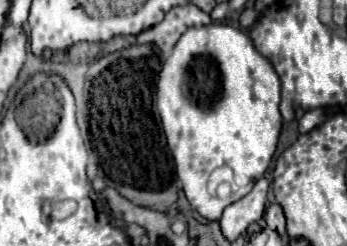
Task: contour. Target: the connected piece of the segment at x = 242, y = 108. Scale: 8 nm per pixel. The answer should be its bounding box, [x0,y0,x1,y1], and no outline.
[156,22,282,220]

